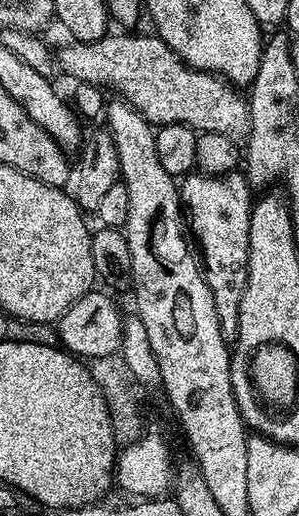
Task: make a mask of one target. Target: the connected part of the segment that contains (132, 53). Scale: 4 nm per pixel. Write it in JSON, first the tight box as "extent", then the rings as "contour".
{"extent":[59,33,251,144],"contour":[[[112,33],[106,38],[96,42],[72,41],[59,54],[59,66],[65,73],[75,76],[79,82],[115,82],[120,86],[126,101],[130,102],[135,109],[140,110],[148,122],[156,127],[165,124],[185,123],[192,126],[197,132],[208,130],[209,132],[221,132],[229,136],[236,144],[246,143],[251,136],[251,107],[248,99],[243,98],[234,90],[236,88],[230,81],[224,80],[220,75],[210,71],[196,69],[184,61],[182,55],[158,36],[152,38],[134,38],[134,33]]]}

